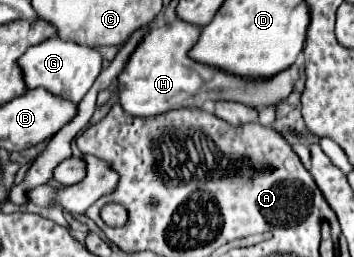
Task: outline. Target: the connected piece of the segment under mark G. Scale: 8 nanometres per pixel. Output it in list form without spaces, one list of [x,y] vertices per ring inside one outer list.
[[[51,37],[31,49],[27,49],[27,53],[19,59],[19,65],[23,69],[23,77],[29,89],[35,87],[45,87],[47,91],[69,99],[73,103],[79,103],[85,93],[91,89],[91,85],[95,83],[95,79],[101,73],[101,55],[91,49],[91,47],[83,47],[77,45],[73,41],[65,41],[61,37]]]

